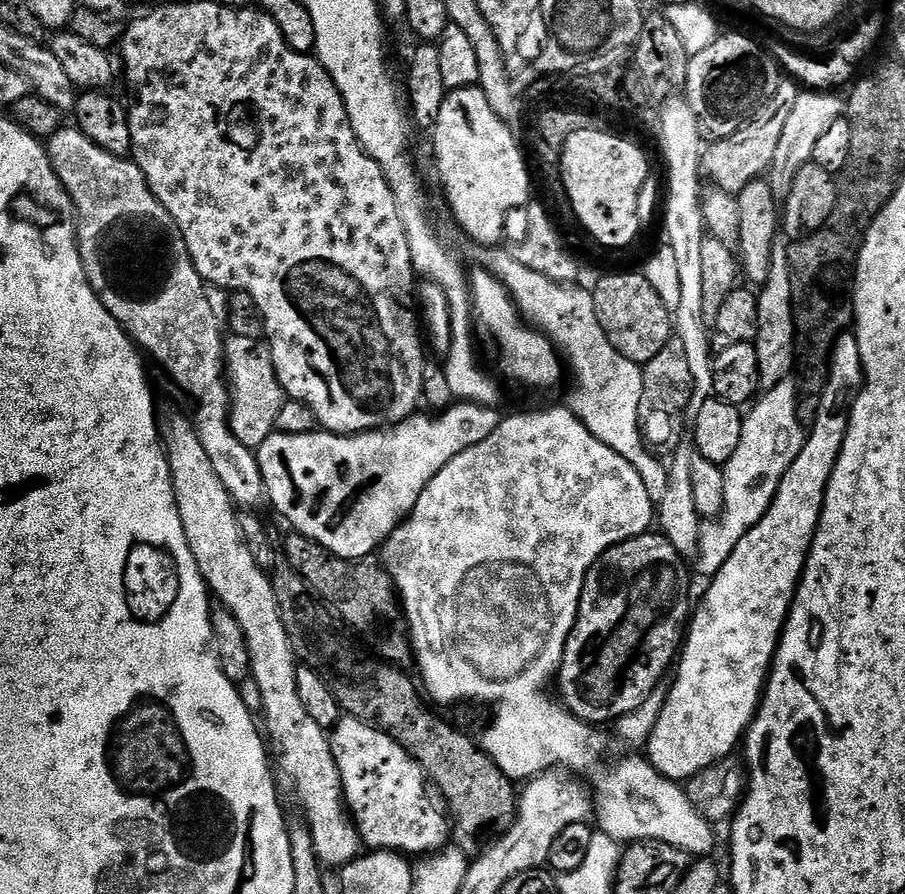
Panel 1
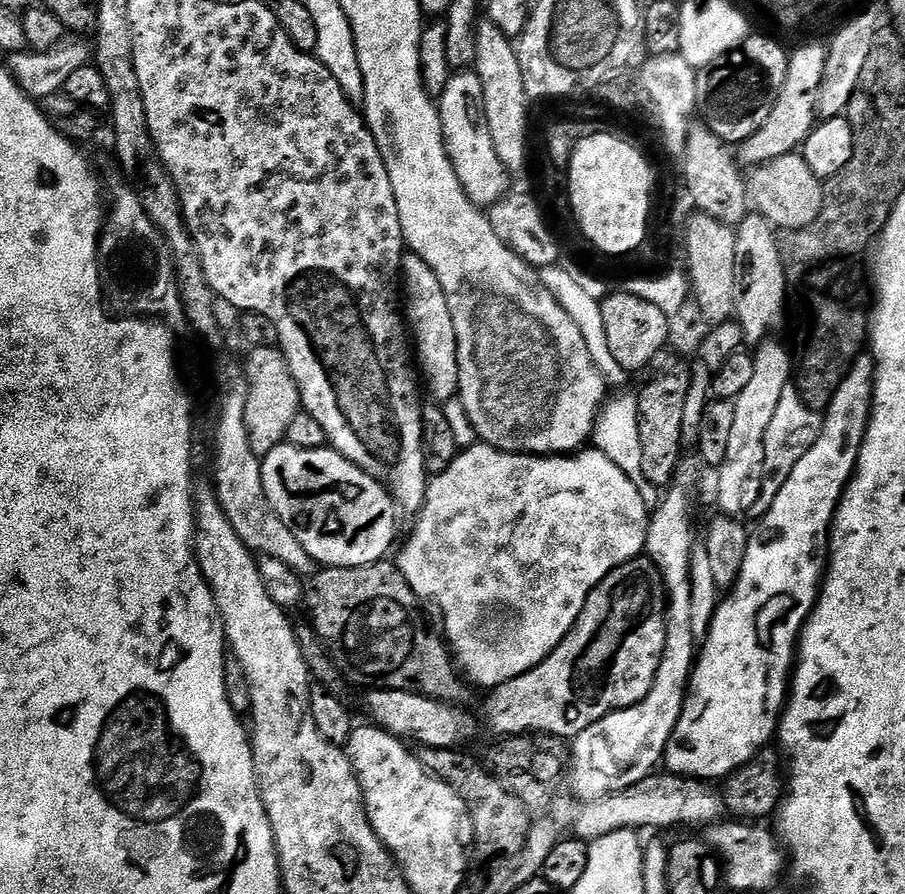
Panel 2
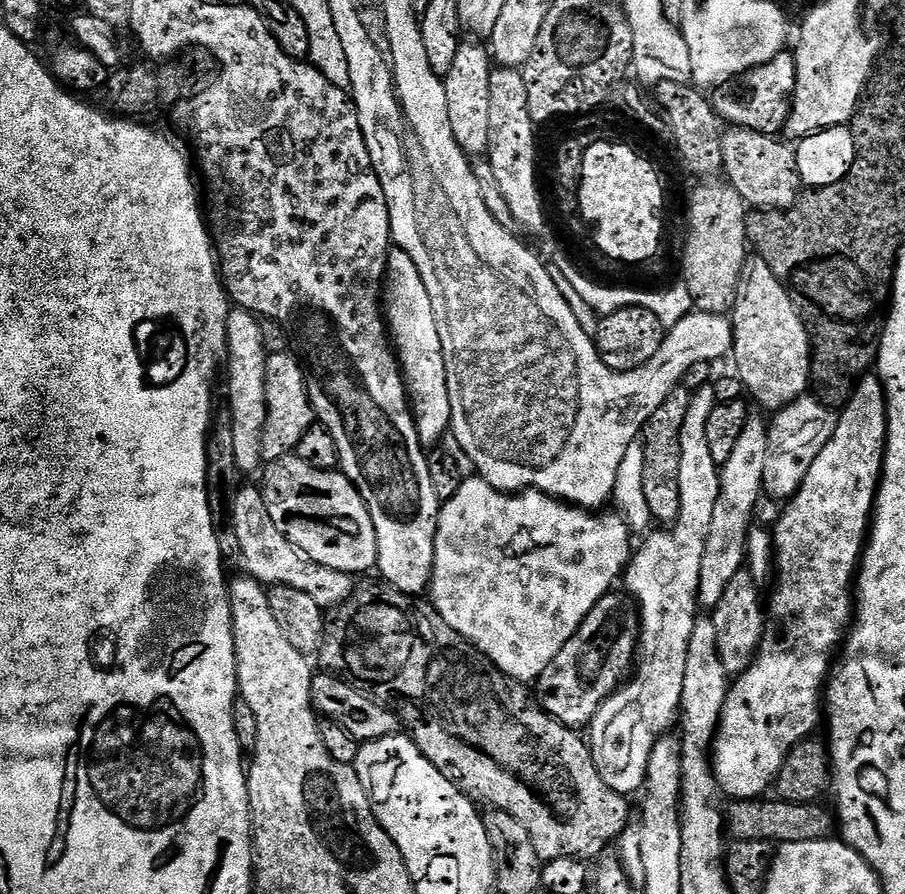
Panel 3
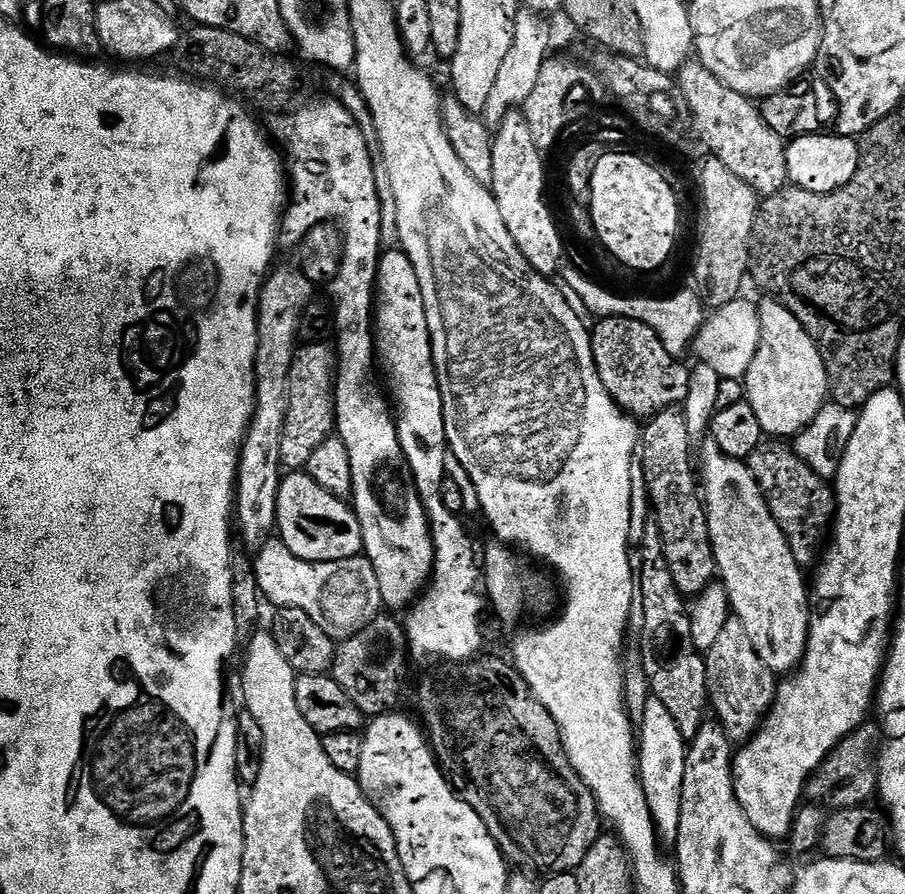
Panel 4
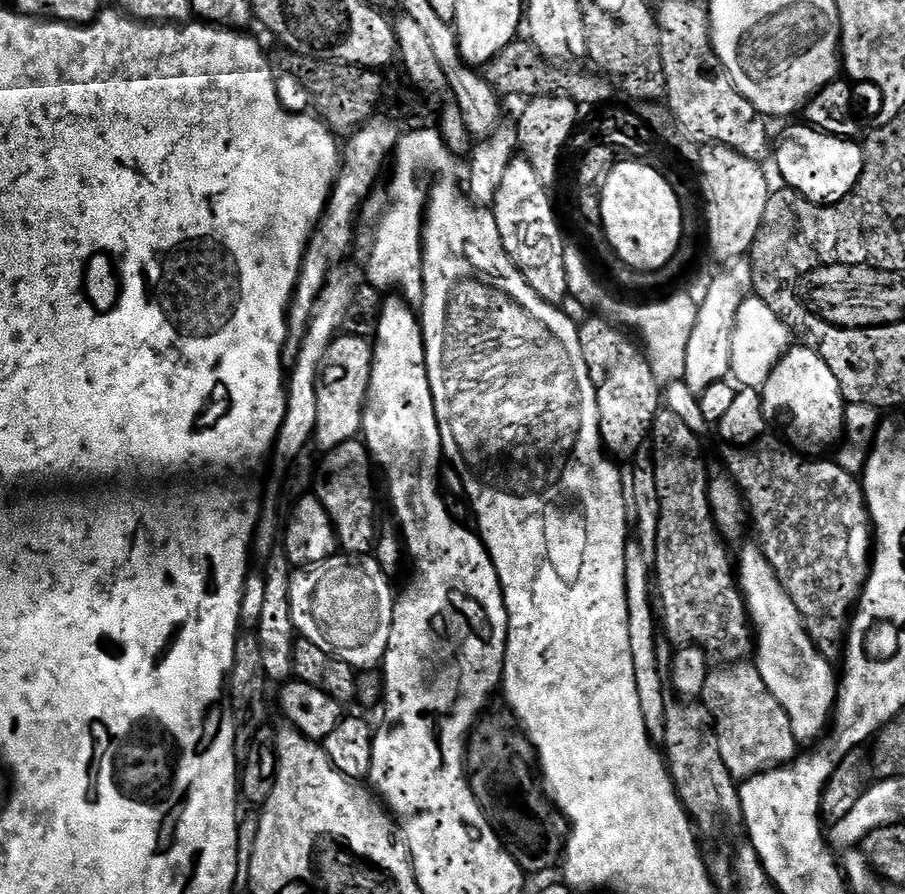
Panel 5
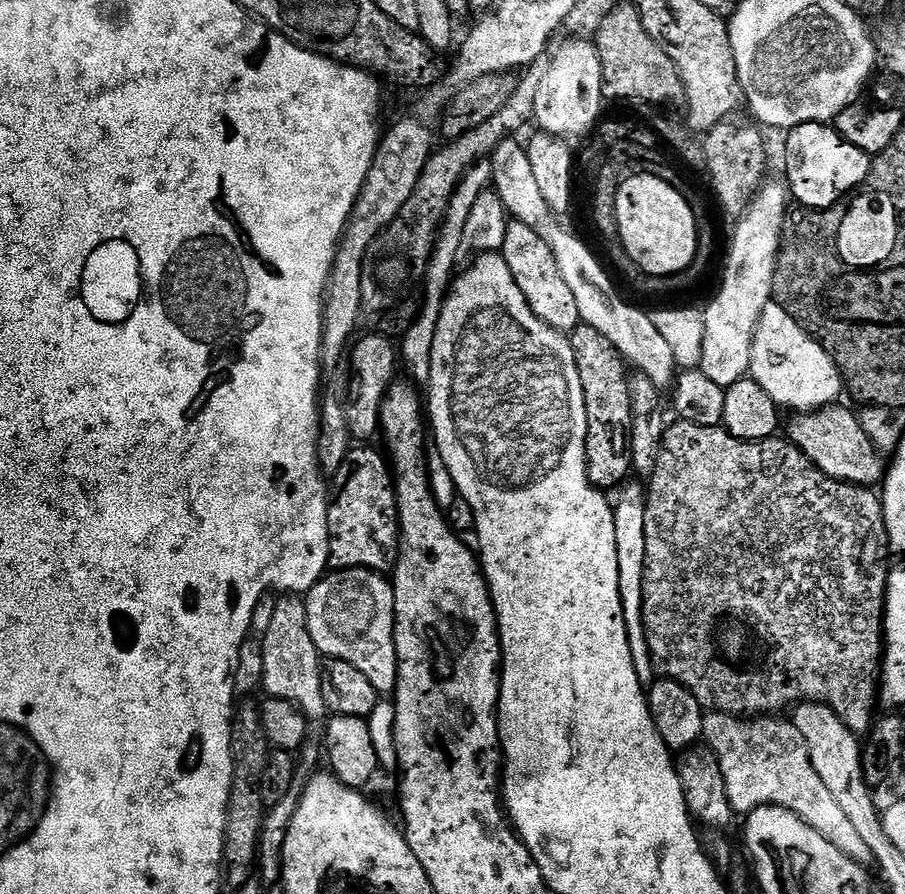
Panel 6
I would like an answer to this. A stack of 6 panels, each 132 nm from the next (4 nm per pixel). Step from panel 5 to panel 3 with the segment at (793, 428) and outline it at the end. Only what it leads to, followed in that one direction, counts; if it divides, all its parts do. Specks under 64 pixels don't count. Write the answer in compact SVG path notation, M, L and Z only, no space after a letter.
M749 255L742 266L736 306L730 319L732 322L730 356L731 359L736 359L735 375L740 377L749 397L752 395L764 408L779 410L787 404L793 404L799 396L809 391L812 374L812 341L783 282L774 274L774 270L770 270L768 263L758 255Z

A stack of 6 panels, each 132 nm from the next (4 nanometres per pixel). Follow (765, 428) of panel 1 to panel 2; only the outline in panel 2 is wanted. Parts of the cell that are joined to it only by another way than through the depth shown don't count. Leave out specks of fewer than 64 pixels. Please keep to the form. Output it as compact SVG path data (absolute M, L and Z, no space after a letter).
M789 386L782 391L778 410L771 419L769 429L766 430L764 485L761 488L761 496L754 502L750 511L753 517L759 518L768 513L778 490L782 490L782 486L786 482L786 478L790 478L794 466L798 466L802 454L806 454L806 450L810 450L810 446L814 446L814 442L818 442L818 434L823 425L821 413L806 407L794 386Z

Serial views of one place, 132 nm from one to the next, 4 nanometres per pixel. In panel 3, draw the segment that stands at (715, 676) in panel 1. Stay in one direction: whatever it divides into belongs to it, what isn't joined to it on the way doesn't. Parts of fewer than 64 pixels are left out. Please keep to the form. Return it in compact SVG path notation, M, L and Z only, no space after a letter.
M869 374L861 378L857 387L852 391L851 400L844 405L839 413L836 429L830 442L826 442L826 446L822 446L822 454L818 454L818 458L814 458L814 466L810 466L802 486L783 505L783 508L785 507L784 513L781 514L780 521L776 524L776 532L774 531L774 581L776 580L776 589L772 592L772 601L767 601L766 604L764 636L760 639L760 648L752 657L752 663L731 681L728 696L725 698L725 706L720 714L720 725L716 729L716 738L712 741L710 753L712 773L716 776L716 784L725 797L728 796L732 800L755 800L763 797L767 793L764 791L767 788L769 791L775 785L776 775L782 770L793 746L809 739L815 733L812 731L815 730L816 723L819 720L821 723L822 689L827 681L830 665L834 660L834 653L841 641L845 639L854 615L854 581L860 557L864 555L864 545L870 531L876 492L880 488L880 478L884 471L884 445L887 438L888 402L884 399L884 386L880 383L879 375Z

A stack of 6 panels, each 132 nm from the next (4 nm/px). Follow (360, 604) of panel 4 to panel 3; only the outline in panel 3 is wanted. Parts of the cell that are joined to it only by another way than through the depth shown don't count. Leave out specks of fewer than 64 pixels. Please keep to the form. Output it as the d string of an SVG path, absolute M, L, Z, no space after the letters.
M241 487L234 498L232 521L237 535L240 555L246 564L247 575L265 586L288 585L296 590L305 591L323 608L333 608L352 595L354 591L353 577L333 568L322 567L306 559L297 548L286 540L270 516L264 496L259 487Z

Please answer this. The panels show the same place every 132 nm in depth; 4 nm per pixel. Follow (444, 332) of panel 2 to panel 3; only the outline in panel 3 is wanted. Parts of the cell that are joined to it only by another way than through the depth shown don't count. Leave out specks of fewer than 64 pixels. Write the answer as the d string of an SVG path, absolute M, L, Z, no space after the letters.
M398 247L388 249L388 270L382 281L382 311L390 333L390 343L400 361L400 371L404 373L404 385L408 387L408 398L412 406L412 417L416 420L416 429L421 445L436 446L443 436L449 435L452 427L452 403L448 385L448 358L442 352L442 338L438 338L438 321L434 318L434 305L430 303L430 294L414 258L406 250Z

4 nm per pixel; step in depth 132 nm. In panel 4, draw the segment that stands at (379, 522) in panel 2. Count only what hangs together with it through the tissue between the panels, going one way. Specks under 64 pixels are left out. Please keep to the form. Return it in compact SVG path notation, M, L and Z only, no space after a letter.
M294 470L281 479L276 521L280 539L304 561L326 563L359 556L363 551L361 524L355 509L322 490L305 471Z

